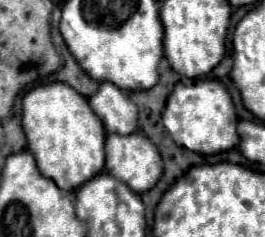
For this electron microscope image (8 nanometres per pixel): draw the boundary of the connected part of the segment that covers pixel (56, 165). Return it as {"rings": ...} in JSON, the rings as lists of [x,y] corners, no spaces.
{"rings":[[[62,81],[34,87],[24,95],[22,129],[40,173],[64,191],[78,189],[104,169],[104,125],[90,109],[88,99]]]}

